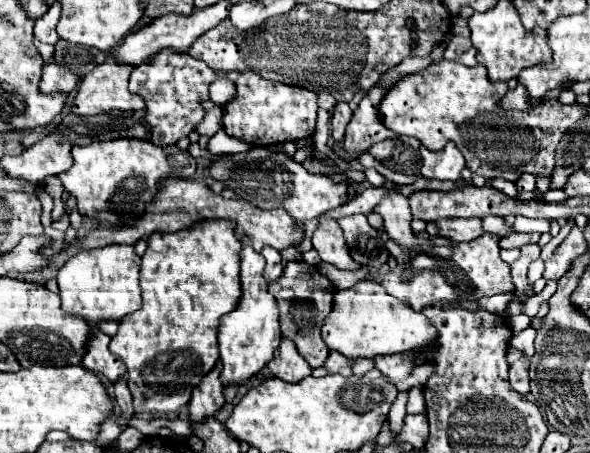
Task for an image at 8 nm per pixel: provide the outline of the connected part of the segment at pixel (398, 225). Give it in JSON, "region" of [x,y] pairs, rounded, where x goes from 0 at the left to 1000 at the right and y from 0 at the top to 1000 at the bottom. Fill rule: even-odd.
{"region":[[[654,400],[651,404],[654,417],[661,417],[651,439],[637,453],[637,470],[647,475],[651,483],[651,510],[654,519],[671,532],[675,541],[681,545],[705,545],[712,541],[712,523],[705,523],[695,506],[695,488],[698,488],[698,475],[695,475],[695,453],[692,453],[692,435],[685,435],[681,426],[668,422],[671,408],[664,400]]]}

